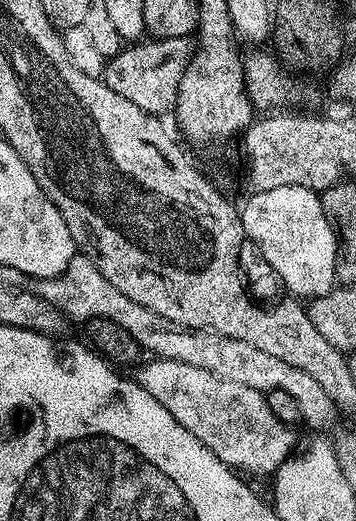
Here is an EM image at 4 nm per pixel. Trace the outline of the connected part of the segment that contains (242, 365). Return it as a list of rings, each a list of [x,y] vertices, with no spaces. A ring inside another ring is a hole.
[[[77,254],[66,266],[61,276],[49,280],[32,280],[30,291],[41,300],[50,302],[69,321],[87,322],[94,318],[110,318],[110,322],[118,322],[122,330],[127,330],[130,338],[138,342],[145,353],[161,360],[177,360],[190,366],[198,366],[202,370],[210,370],[210,374],[218,374],[218,378],[230,378],[230,382],[242,382],[242,386],[250,386],[265,394],[274,389],[286,390],[294,402],[300,407],[301,417],[306,421],[316,420],[328,411],[333,411],[331,398],[306,374],[306,370],[298,370],[298,366],[290,366],[290,362],[282,362],[282,358],[274,358],[274,354],[266,354],[266,350],[258,350],[250,342],[235,340],[229,336],[219,336],[211,330],[199,328],[181,328],[179,324],[154,314],[154,310],[146,310],[146,306],[138,306],[122,290],[110,286],[106,278],[94,266],[89,256]]]

